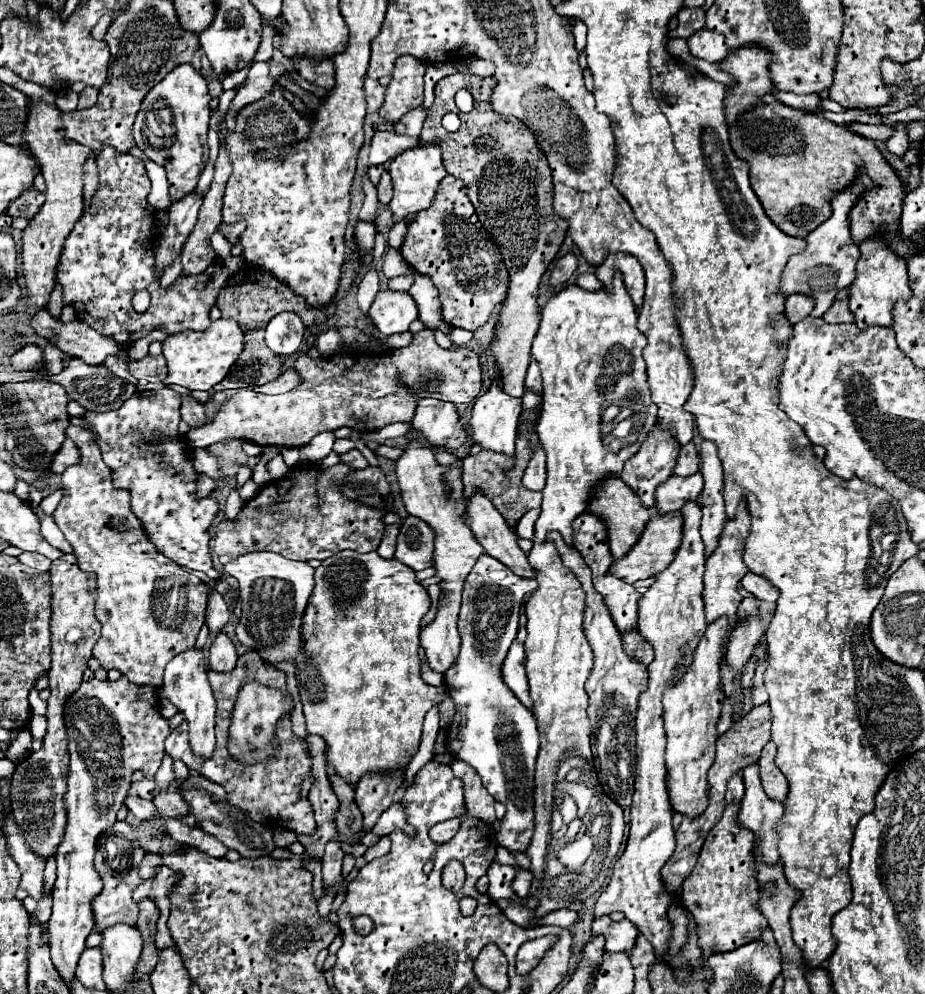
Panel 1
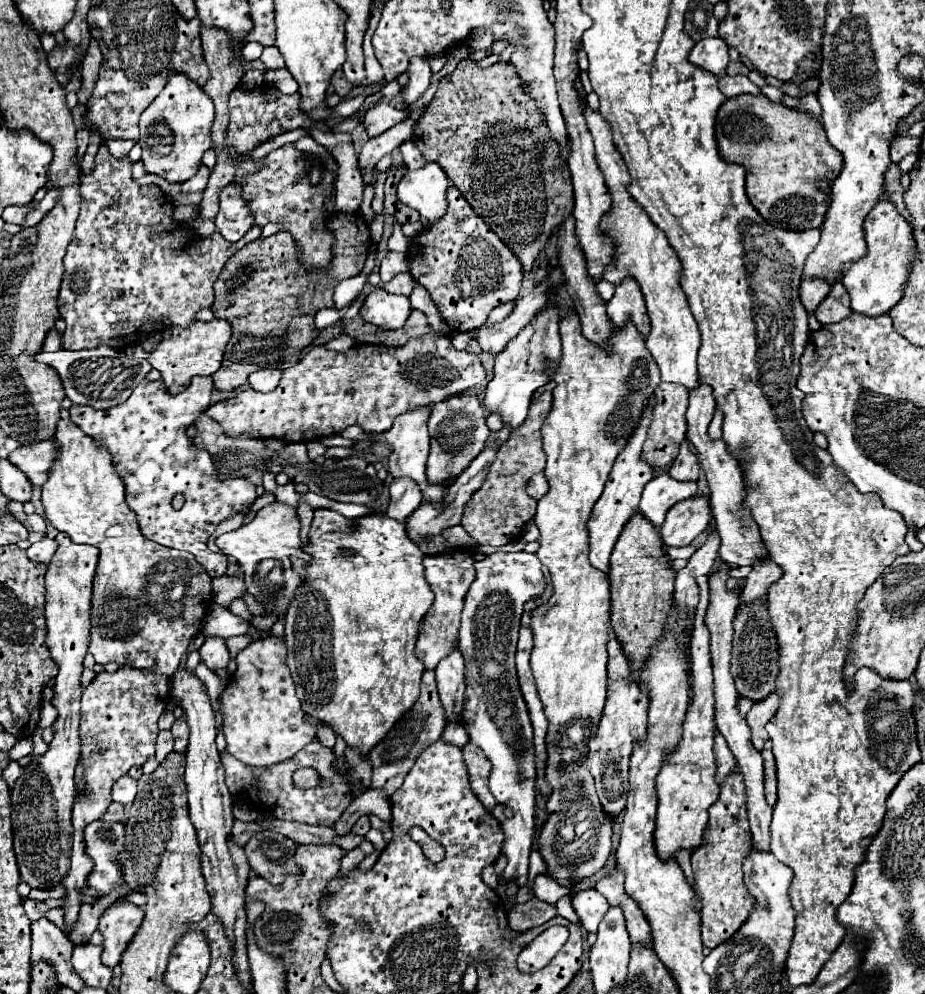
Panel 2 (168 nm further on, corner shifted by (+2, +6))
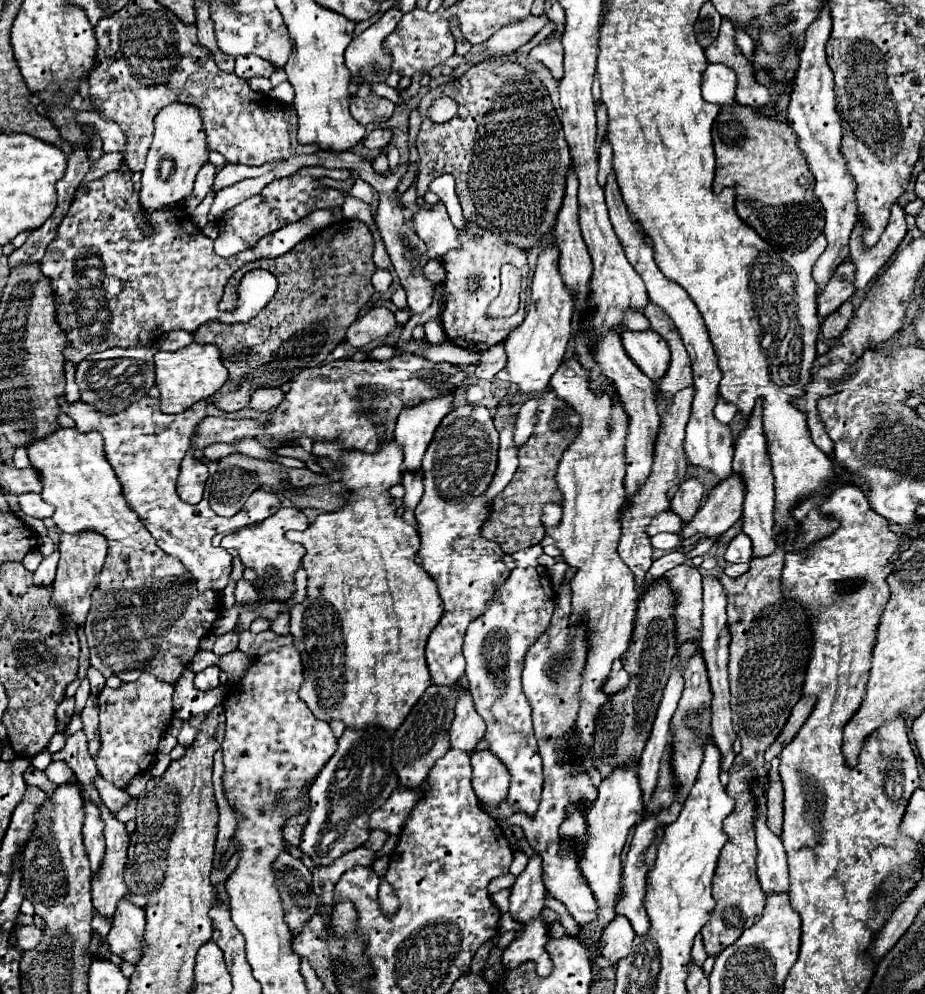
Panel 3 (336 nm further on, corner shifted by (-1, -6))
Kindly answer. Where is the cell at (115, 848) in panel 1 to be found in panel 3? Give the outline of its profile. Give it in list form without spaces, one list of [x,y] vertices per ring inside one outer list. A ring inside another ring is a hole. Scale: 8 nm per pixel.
[[[84,803],[84,811],[86,811],[86,819],[82,827],[84,845],[88,851],[92,871],[98,871],[104,857],[104,835],[102,835],[104,823],[100,823],[100,807],[96,807],[96,803]]]

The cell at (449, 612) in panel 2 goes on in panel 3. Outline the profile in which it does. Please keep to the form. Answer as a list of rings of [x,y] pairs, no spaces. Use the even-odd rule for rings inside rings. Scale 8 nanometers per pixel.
[[[466,405],[452,409],[436,429],[436,435],[422,459],[422,473],[424,473],[424,495],[420,503],[416,505],[414,517],[418,521],[420,531],[420,549],[418,555],[422,557],[424,571],[436,581],[440,597],[444,601],[444,615],[440,623],[430,633],[428,645],[426,645],[426,661],[432,675],[434,685],[452,685],[458,683],[464,675],[464,655],[462,655],[462,643],[464,633],[468,629],[468,623],[472,619],[478,619],[486,605],[496,597],[498,583],[508,579],[510,569],[504,565],[502,557],[506,555],[496,541],[484,539],[480,535],[482,525],[492,513],[492,501],[484,501],[482,495],[488,489],[488,483],[492,481],[492,475],[496,473],[496,459],[498,459],[498,431],[494,427],[492,415],[482,405]]]

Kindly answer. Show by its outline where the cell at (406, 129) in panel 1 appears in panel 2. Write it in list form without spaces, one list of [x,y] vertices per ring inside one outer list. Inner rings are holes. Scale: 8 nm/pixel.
[[[377,101],[365,115],[363,115],[363,125],[369,133],[369,137],[377,137],[385,133],[389,127],[401,123],[407,119],[407,111],[399,111],[391,107],[385,101]]]

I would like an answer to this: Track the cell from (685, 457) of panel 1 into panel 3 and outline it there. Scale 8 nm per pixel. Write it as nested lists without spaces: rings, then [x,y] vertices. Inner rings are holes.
[[[686,479],[684,483],[680,483],[672,499],[672,511],[676,511],[676,515],[680,515],[684,523],[690,523],[692,515],[696,515],[696,511],[700,509],[702,493],[704,489],[698,479]]]

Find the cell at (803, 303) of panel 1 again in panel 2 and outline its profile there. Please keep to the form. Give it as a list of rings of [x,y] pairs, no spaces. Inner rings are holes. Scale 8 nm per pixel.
[[[803,279],[799,287],[799,299],[803,307],[809,313],[813,313],[817,305],[827,297],[829,291],[831,291],[831,285],[825,279]]]

